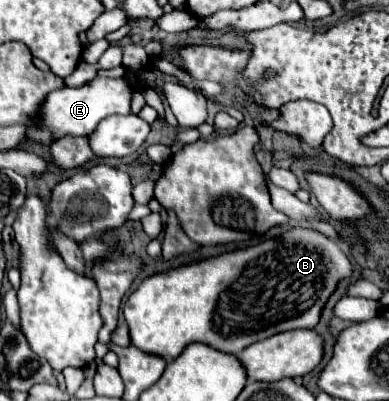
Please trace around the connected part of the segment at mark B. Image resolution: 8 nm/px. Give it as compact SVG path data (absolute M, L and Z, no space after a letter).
M290 228L256 246L238 248L144 278L124 304L124 318L130 328L132 344L166 360L174 360L192 342L204 342L222 352L240 354L246 346L278 332L314 328L320 322L328 298L344 278L352 278L352 272L350 258L336 240L310 228Z

